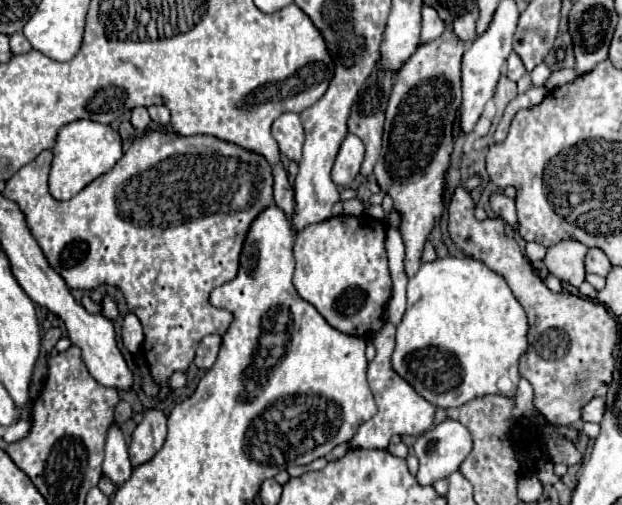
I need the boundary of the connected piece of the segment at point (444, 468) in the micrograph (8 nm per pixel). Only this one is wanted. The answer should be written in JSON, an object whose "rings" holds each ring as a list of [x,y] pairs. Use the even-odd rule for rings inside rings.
{"rings":[[[445,420],[441,424],[437,424],[435,428],[427,430],[425,434],[421,434],[413,446],[415,456],[419,458],[419,472],[417,472],[417,482],[421,486],[431,486],[433,482],[447,478],[449,474],[453,474],[455,470],[459,470],[461,462],[467,458],[467,454],[471,452],[471,436],[469,430],[455,422],[455,420]]]}

